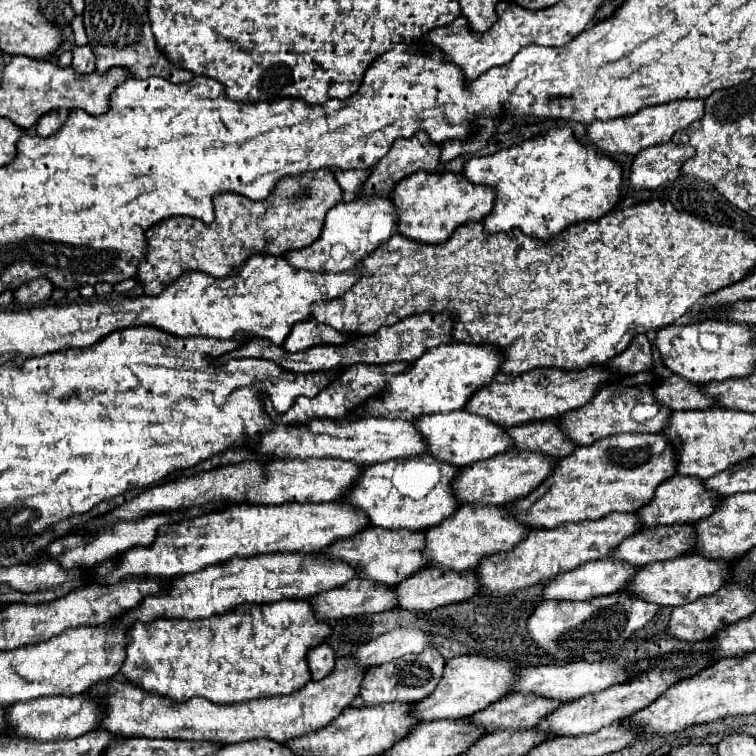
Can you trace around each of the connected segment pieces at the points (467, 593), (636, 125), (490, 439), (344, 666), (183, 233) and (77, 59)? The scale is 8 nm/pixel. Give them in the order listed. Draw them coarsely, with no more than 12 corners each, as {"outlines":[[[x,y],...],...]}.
{"outlines":[[[427,567],[395,587],[399,607],[429,611],[479,593],[473,571]],[[671,101],[633,117],[593,121],[587,137],[609,155],[669,143],[699,121],[705,101]],[[467,411],[421,415],[429,453],[459,467],[507,453],[513,439]],[[367,669],[285,697],[175,703],[125,681],[91,693],[101,727],[123,737],[285,743],[339,717]],[[329,169],[253,201],[217,193],[211,225],[147,233],[137,279],[159,295],[185,271],[227,277],[249,255],[311,245],[343,197]],[[89,45],[73,49],[73,69],[81,75],[95,71]]]}

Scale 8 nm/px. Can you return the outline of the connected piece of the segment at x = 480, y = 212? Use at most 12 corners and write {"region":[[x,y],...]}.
{"region":[[449,171],[395,185],[399,233],[447,241],[493,209],[493,189]]}

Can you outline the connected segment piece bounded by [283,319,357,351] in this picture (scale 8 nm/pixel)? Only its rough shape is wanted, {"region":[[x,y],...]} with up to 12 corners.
{"region":[[315,319],[297,323],[285,339],[287,351],[331,341],[351,341],[357,335],[343,335]]}

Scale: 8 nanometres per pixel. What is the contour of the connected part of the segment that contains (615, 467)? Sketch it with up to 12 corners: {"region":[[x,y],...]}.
{"region":[[661,433],[561,459],[509,509],[529,527],[639,511],[677,475]]}

